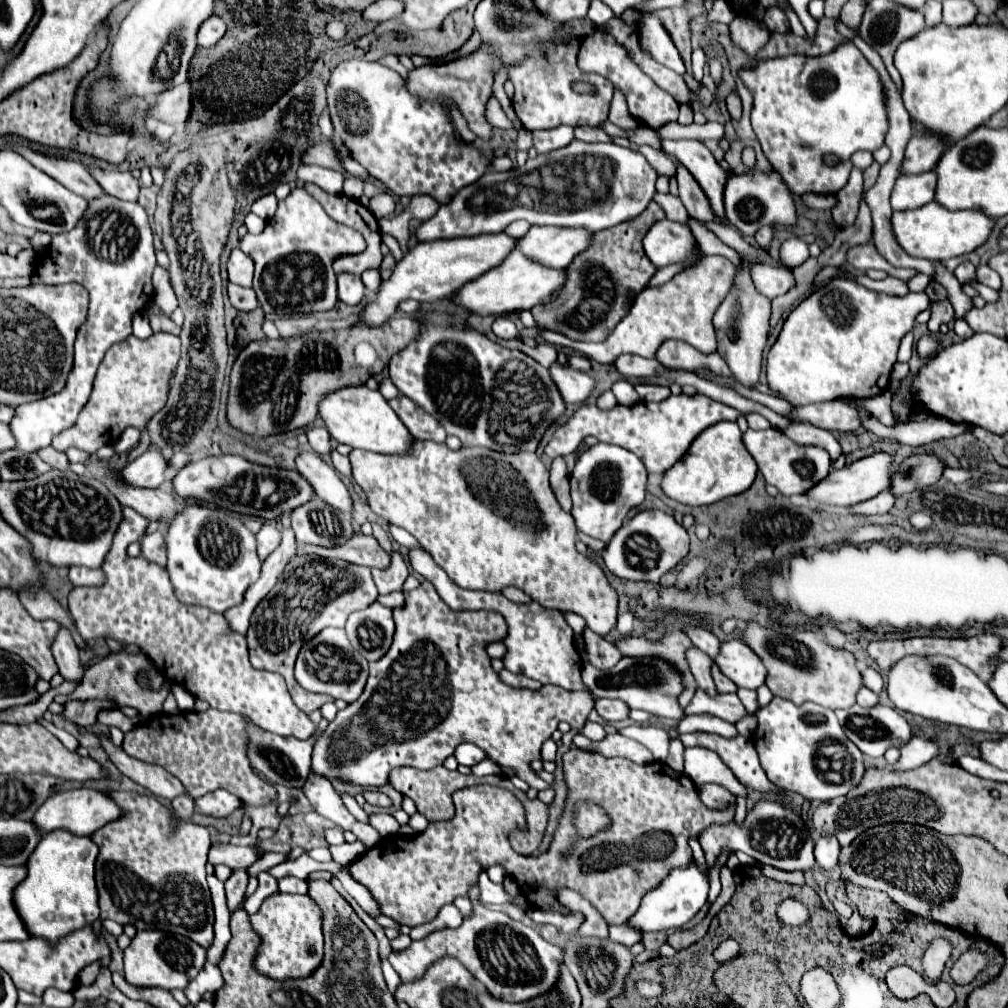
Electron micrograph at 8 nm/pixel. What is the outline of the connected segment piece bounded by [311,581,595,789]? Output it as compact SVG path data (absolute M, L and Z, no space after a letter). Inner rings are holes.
M423 581L419 589L405 593L405 605L393 609L393 617L397 629L391 649L379 661L369 663L369 679L361 697L339 711L321 737L317 737L311 771L329 781L379 789L387 783L391 769L403 765L433 769L451 757L457 745L469 741L485 749L489 759L497 765L513 767L517 777L531 787L545 789L545 781L535 775L529 763L541 759L541 745L551 739L561 721L567 721L577 731L583 729L587 715L593 711L593 697L587 691L563 691L561 687L551 685L545 685L539 691L505 685L491 667L491 657L487 655L489 643L507 637L503 615L495 611L453 611L439 599L437 591L431 589L431 583L427 581Z

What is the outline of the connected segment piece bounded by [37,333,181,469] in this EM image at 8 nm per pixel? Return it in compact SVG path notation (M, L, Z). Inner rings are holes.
M155 333L141 341L135 335L110 347L102 359L93 382L93 393L89 403L83 407L73 427L61 431L53 438L53 447L43 447L37 451L45 463L55 469L69 469L65 452L69 447L77 447L87 453L95 453L103 445L113 445L125 427L145 429L147 421L165 405L169 393L169 377L177 367L181 351L181 341L177 335Z

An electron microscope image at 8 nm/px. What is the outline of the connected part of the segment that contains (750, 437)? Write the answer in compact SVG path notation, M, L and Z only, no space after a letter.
M747 429L747 433L743 435L743 443L751 453L751 457L755 459L759 471L763 473L767 485L775 485L779 493L785 497L807 493L831 471L831 457L823 447L815 445L809 445L807 449L799 447L791 439L787 439L779 429L767 429L767 431Z

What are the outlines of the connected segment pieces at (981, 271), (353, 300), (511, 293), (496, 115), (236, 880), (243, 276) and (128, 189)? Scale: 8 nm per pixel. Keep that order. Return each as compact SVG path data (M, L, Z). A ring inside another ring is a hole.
M979 265L977 267L977 281L983 283L983 285L993 287L997 291L1001 289L1001 277L999 277L999 273L995 273L989 265Z
M339 275L339 299L347 305L359 305L365 295L365 285L357 275Z
M515 249L503 265L483 273L479 279L469 281L457 291L455 303L471 313L479 315L509 315L513 311L531 309L533 305L545 305L557 299L561 287L565 285L565 269L551 269L533 259L527 259L519 249Z
M495 97L487 103L487 121L499 129L513 129L515 127L515 123L505 115L505 111L501 109L501 105Z
M235 869L233 875L225 881L227 903L229 903L229 909L231 909L231 911L235 911L235 907L243 901L245 889L247 889L247 881L249 881L247 869Z
M239 249L231 251L231 257L227 261L227 271L229 271L229 281L231 283L243 285L243 287L251 287L253 263L243 251L239 251Z
M89 165L87 171L107 195L117 197L121 201L137 201L139 185L129 171L111 171L111 169L101 169L93 165Z

